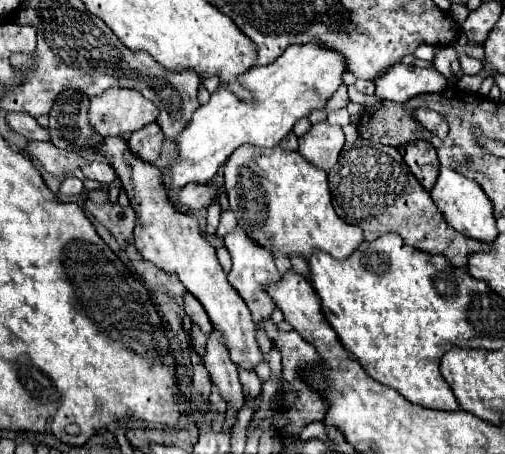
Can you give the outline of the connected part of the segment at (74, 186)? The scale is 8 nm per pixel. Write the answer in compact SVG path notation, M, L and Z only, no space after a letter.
M70 176L70 178L66 178L62 184L60 184L60 192L62 194L66 194L66 196L74 196L74 194L80 194L82 192L82 182L78 180L78 178L74 178L74 176Z

